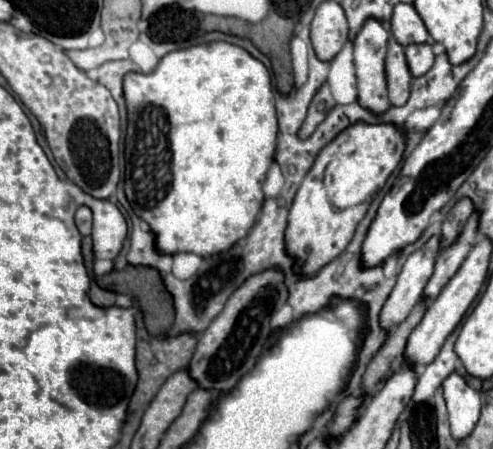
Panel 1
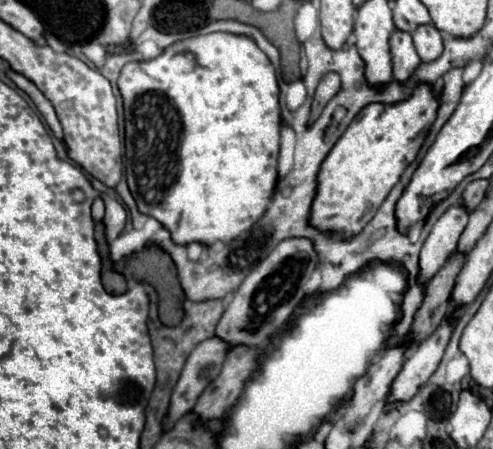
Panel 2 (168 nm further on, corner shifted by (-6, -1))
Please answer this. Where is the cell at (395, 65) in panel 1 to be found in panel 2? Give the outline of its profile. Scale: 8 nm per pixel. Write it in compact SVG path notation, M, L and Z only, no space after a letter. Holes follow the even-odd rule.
M394 30L390 36L390 54L392 54L392 68L394 68L394 80L406 82L416 66L422 62L414 44L410 32Z

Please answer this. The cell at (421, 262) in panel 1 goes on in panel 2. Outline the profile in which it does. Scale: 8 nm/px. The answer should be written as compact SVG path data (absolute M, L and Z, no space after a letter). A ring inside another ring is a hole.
M462 204L450 206L434 224L430 236L426 238L420 252L420 282L428 282L456 250L458 238L466 228L468 210Z

